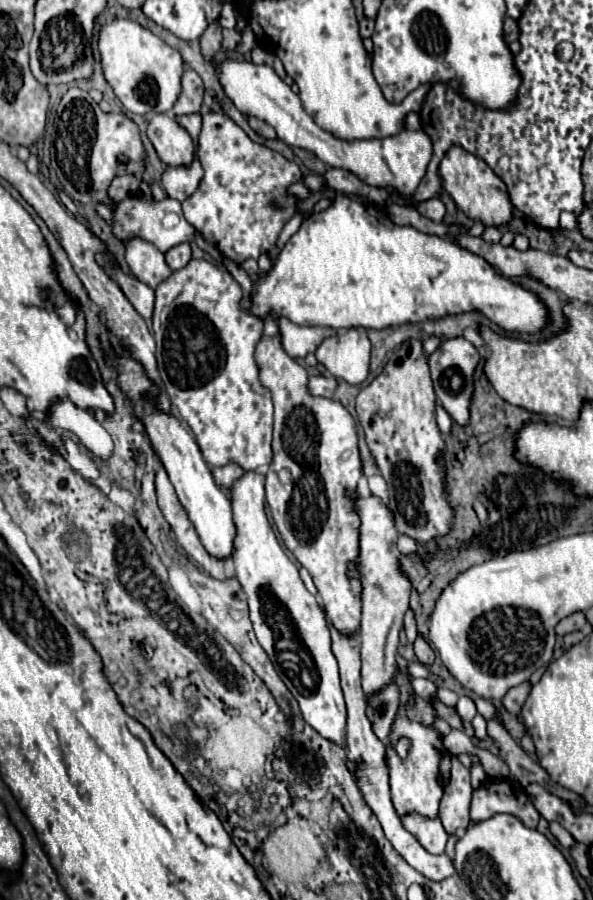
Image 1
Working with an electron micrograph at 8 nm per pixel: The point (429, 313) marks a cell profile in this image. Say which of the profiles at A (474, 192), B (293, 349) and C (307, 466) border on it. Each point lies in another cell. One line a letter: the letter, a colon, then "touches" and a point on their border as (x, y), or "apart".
A: apart
B: touches (305, 325)
C: touches (268, 314)

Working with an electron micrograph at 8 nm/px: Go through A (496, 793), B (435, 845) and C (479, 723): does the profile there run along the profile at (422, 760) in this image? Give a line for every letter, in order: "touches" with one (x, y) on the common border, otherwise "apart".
A: apart
B: touches (419, 813)
C: apart

